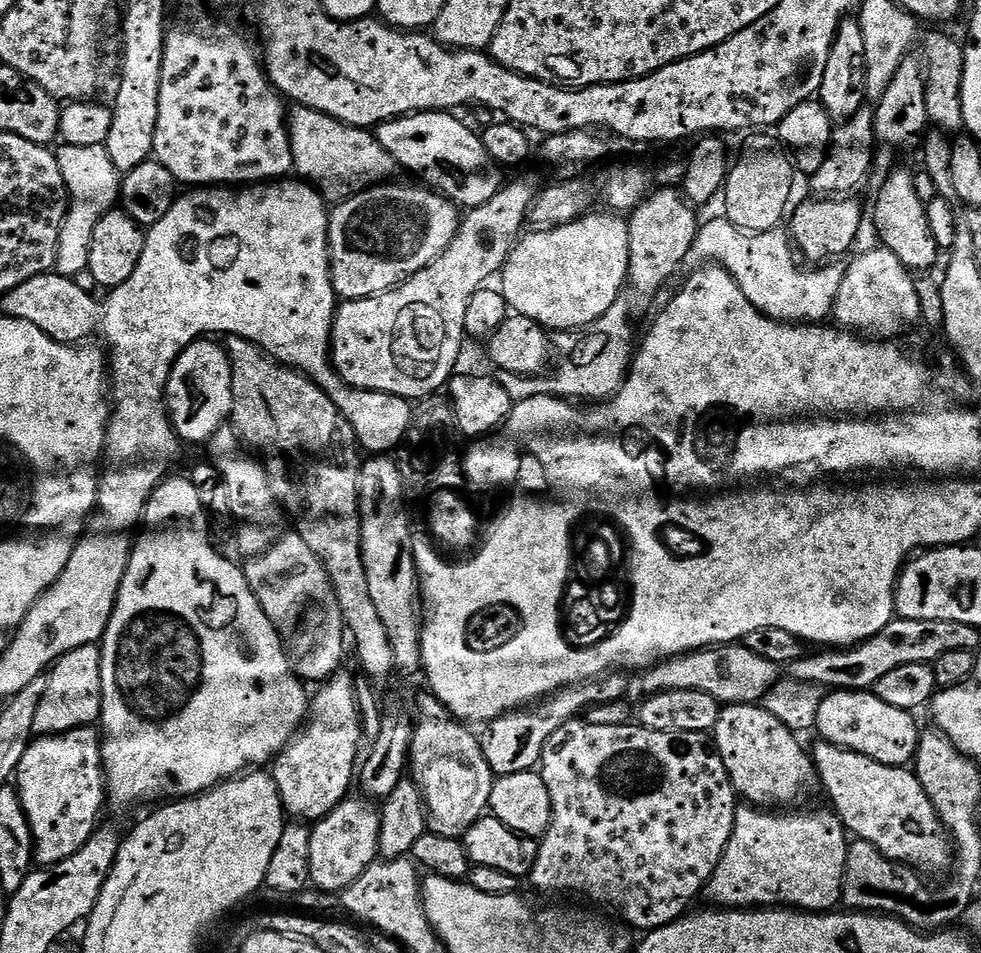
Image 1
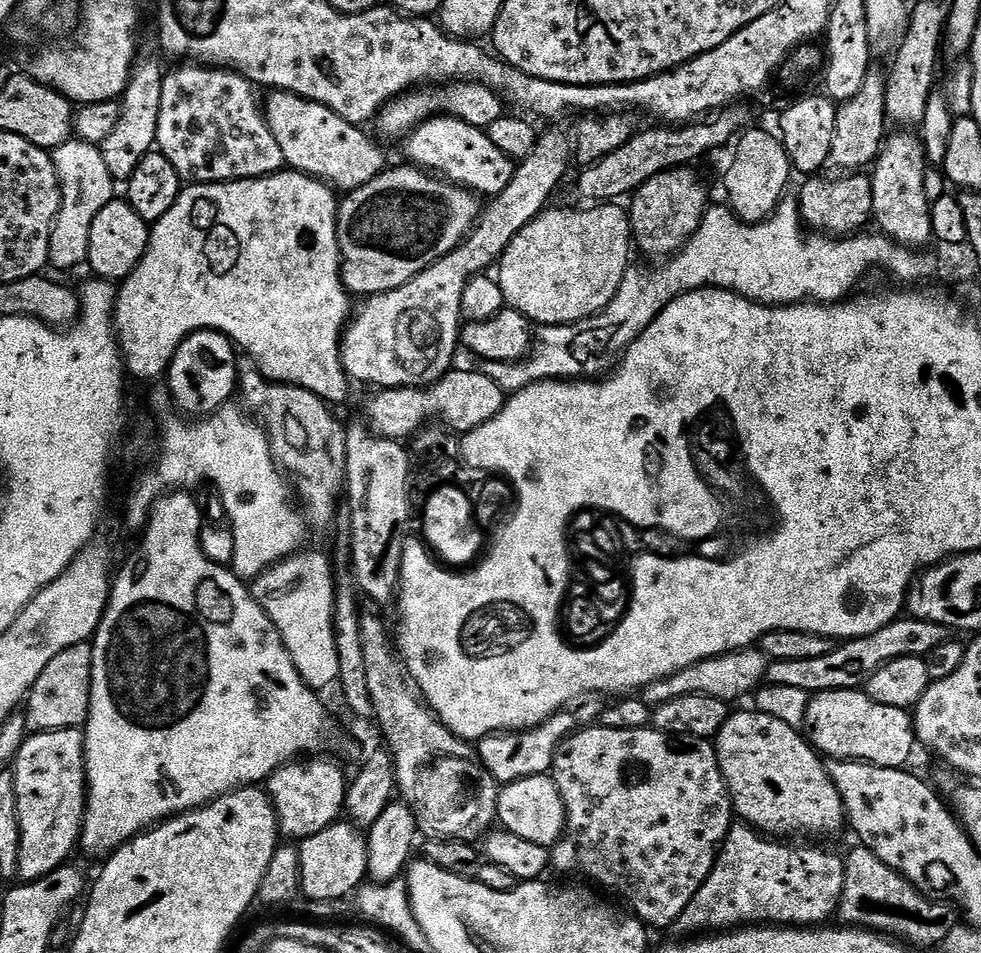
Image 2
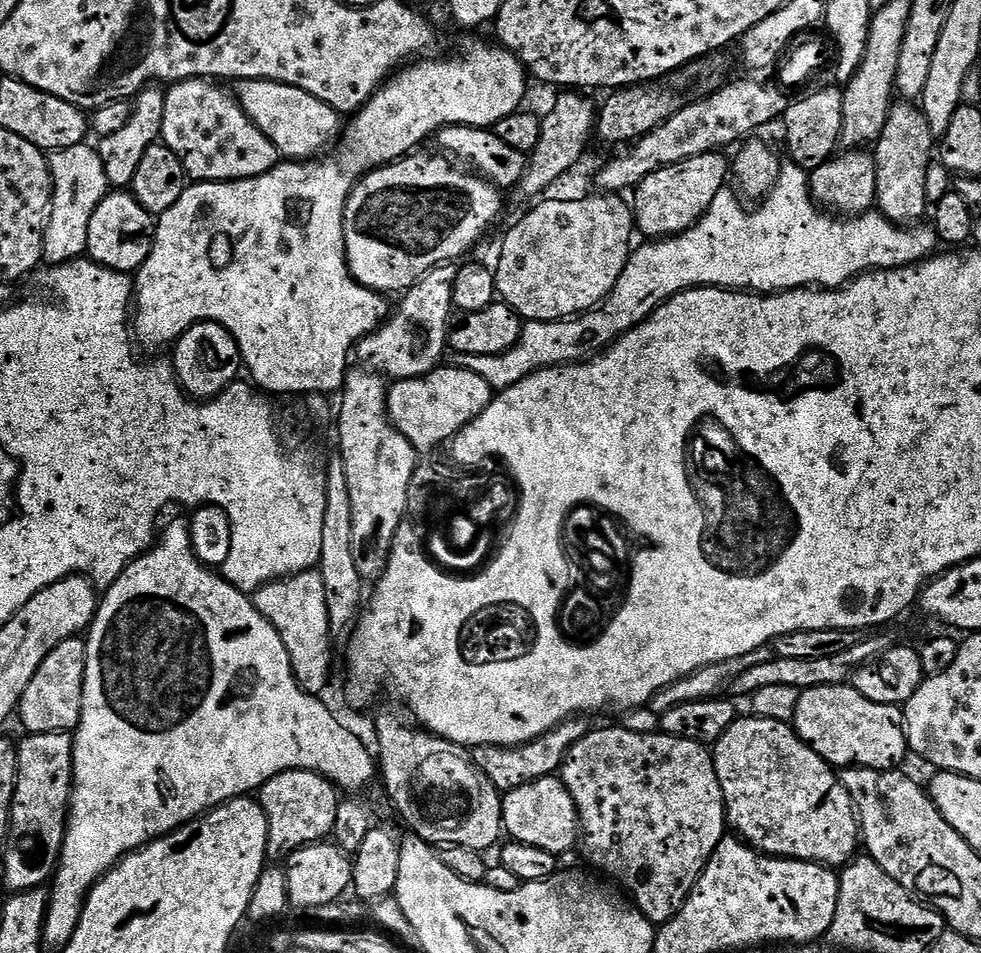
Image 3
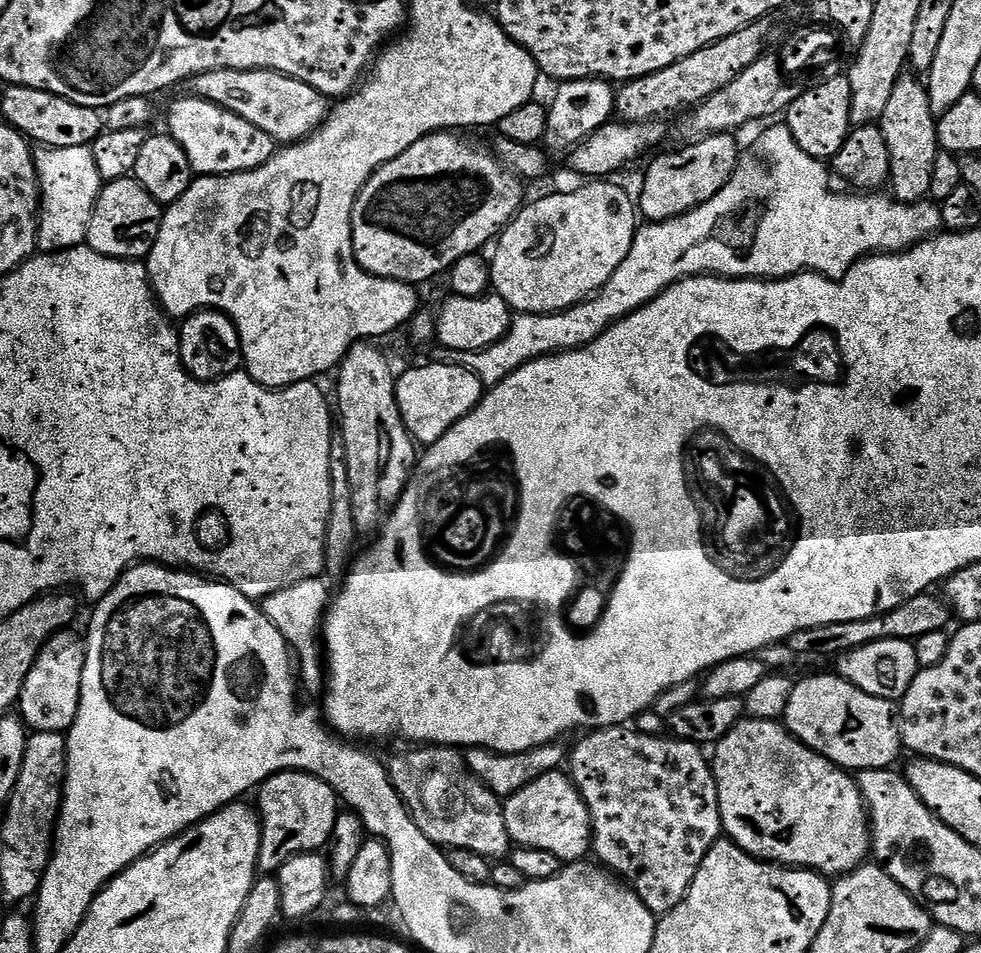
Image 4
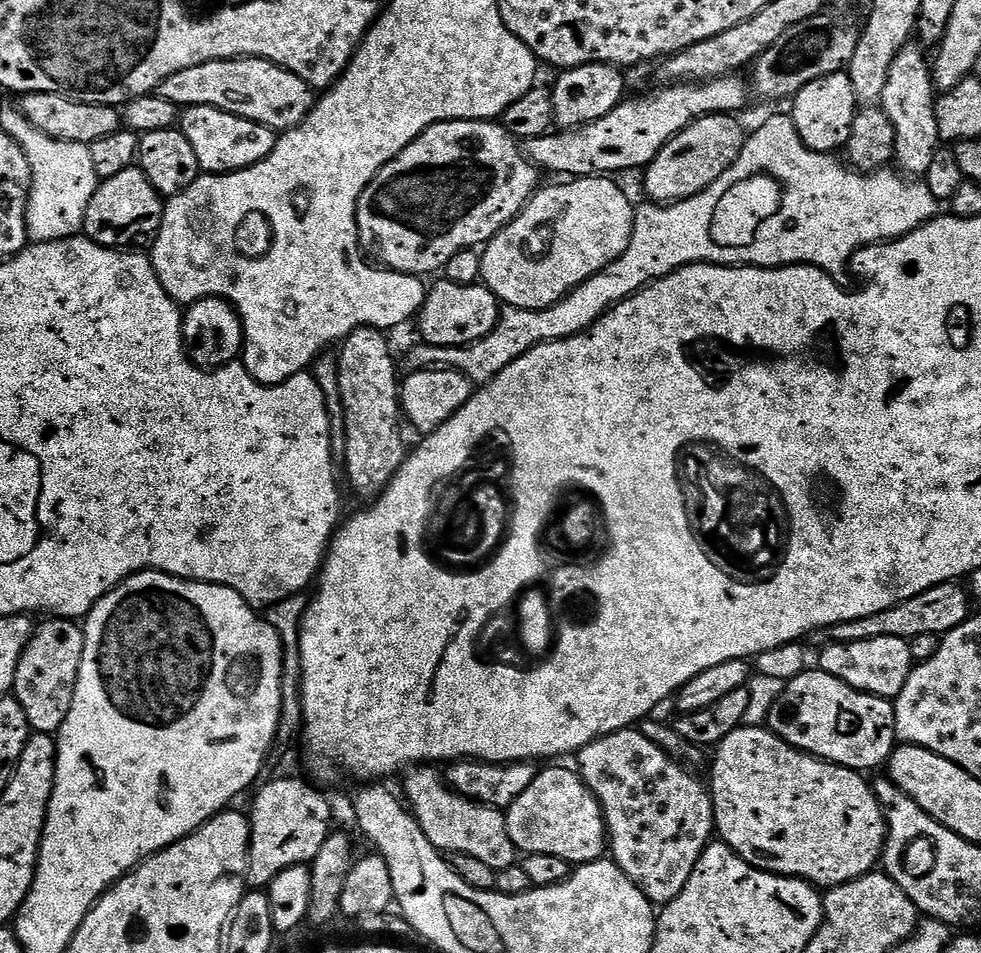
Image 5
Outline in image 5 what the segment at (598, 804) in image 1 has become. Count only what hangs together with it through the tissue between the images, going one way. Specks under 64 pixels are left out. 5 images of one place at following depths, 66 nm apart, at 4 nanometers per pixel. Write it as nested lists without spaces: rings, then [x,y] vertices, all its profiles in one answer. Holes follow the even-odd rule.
[[[635,727],[623,728],[614,734],[590,742],[586,747],[580,749],[578,759],[580,759],[580,765],[578,765],[580,777],[584,779],[591,792],[596,795],[604,810],[604,827],[608,829],[608,848],[611,859],[615,860],[616,865],[624,871],[626,878],[630,878],[630,882],[634,882],[634,886],[638,886],[638,890],[642,894],[646,894],[646,898],[653,906],[663,906],[669,904],[674,898],[678,898],[678,894],[682,894],[686,882],[690,882],[690,874],[694,874],[694,866],[698,862],[698,858],[704,853],[704,849],[708,847],[714,836],[716,819],[714,818],[714,806],[709,785],[705,781],[703,784],[694,773],[687,772],[683,768],[685,765],[679,759],[669,756],[667,752],[655,745],[650,738],[644,736]]]

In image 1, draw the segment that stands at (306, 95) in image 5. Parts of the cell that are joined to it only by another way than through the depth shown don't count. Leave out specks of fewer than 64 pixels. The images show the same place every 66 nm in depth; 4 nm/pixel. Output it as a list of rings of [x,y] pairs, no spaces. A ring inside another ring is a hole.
[[[299,106],[291,109],[287,122],[295,175],[313,185],[325,201],[348,200],[368,188],[391,181],[395,177],[392,175],[398,172],[396,159],[367,128],[355,128],[318,110]]]

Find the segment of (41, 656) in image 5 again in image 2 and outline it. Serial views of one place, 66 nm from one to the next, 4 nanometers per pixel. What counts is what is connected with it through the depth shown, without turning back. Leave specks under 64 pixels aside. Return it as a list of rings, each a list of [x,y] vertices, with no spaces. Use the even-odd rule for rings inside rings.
[[[75,644],[70,650],[62,650],[53,658],[50,666],[38,674],[38,682],[28,692],[26,715],[29,733],[49,732],[63,728],[80,728],[88,723],[90,686],[92,685],[92,645]]]

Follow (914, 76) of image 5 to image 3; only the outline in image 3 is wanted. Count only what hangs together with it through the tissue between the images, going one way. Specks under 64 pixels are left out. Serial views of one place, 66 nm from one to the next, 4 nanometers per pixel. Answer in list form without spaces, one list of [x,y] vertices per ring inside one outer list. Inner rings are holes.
[[[893,103],[886,126],[876,139],[874,155],[878,174],[875,207],[880,215],[901,226],[923,221],[920,219],[923,216],[925,219],[930,208],[926,198],[926,170],[934,162],[934,137],[923,111],[915,103]]]

